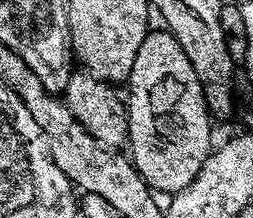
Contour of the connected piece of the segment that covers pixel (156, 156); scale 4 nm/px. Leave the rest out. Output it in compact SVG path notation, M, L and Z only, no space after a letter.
M146 33L135 61L129 68L128 85L127 143L129 139L132 168L144 179L150 190L158 194L177 194L195 179L200 165L210 155L211 114L205 104L197 73L172 33Z

